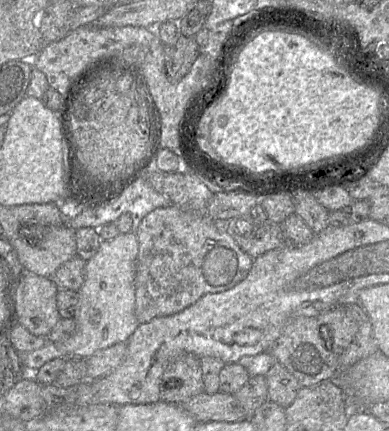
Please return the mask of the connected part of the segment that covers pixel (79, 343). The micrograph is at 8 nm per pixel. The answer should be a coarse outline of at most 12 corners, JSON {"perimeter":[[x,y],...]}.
{"perimeter":[[134,232],[86,261],[74,334],[25,354],[28,373],[87,359],[139,326]]}

